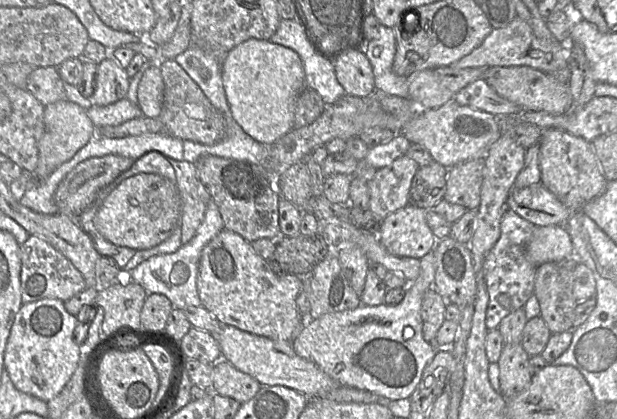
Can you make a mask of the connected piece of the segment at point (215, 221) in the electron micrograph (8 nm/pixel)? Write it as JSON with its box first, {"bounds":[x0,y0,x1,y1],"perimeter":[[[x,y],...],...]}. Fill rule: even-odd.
{"bounds":[129,198,224,311],"perimeter":[[[210,198],[204,220],[191,241],[174,253],[157,255],[142,262],[129,272],[131,281],[142,286],[148,294],[164,295],[175,309],[184,311],[188,307],[201,307],[202,303],[197,290],[201,254],[205,246],[224,228],[219,209]]]}

